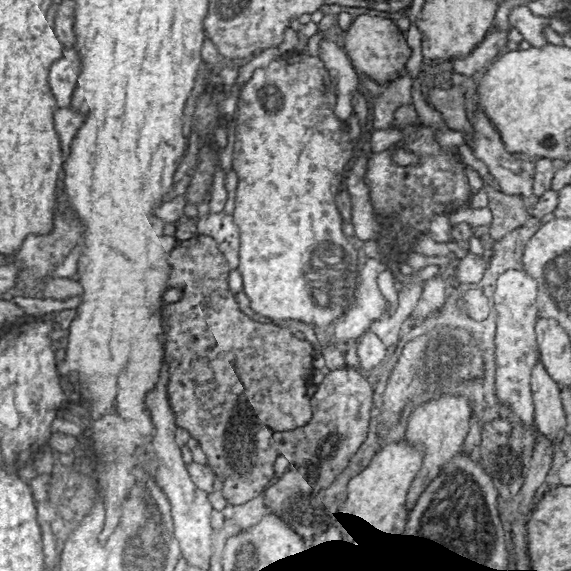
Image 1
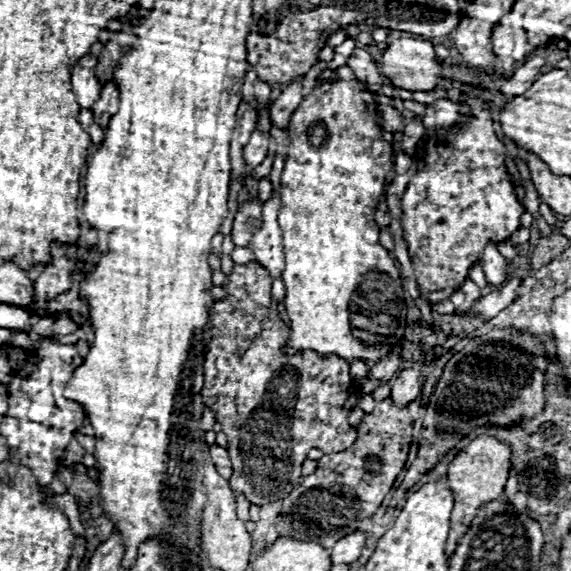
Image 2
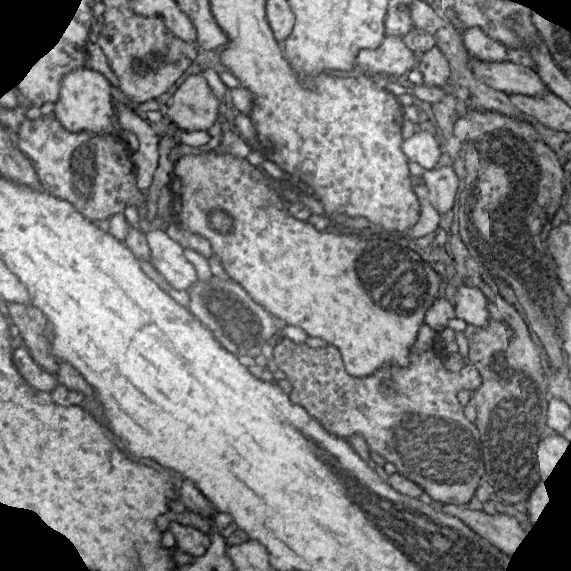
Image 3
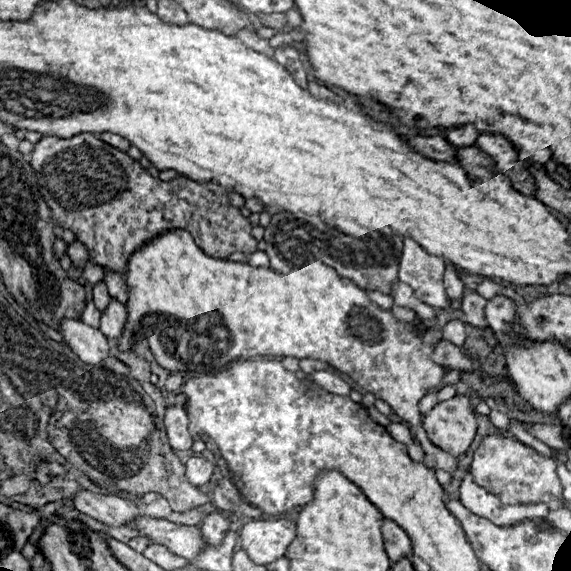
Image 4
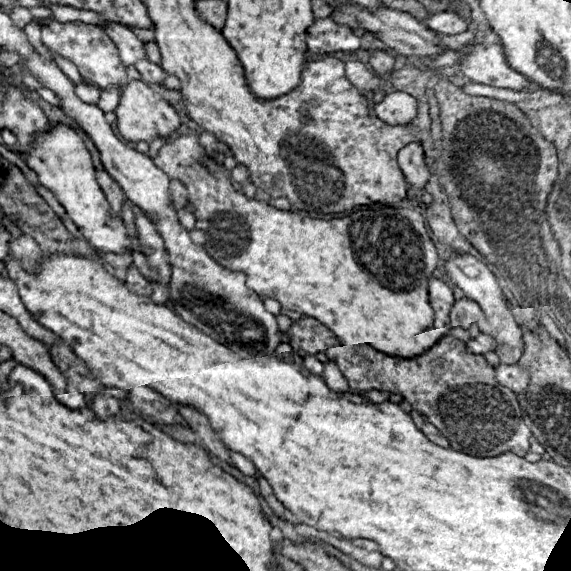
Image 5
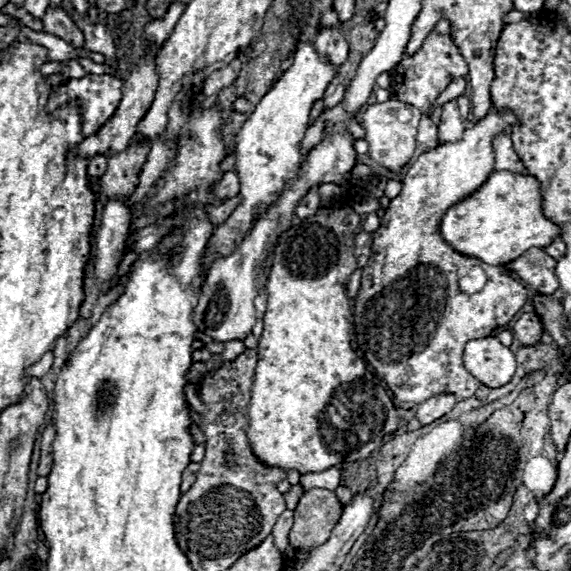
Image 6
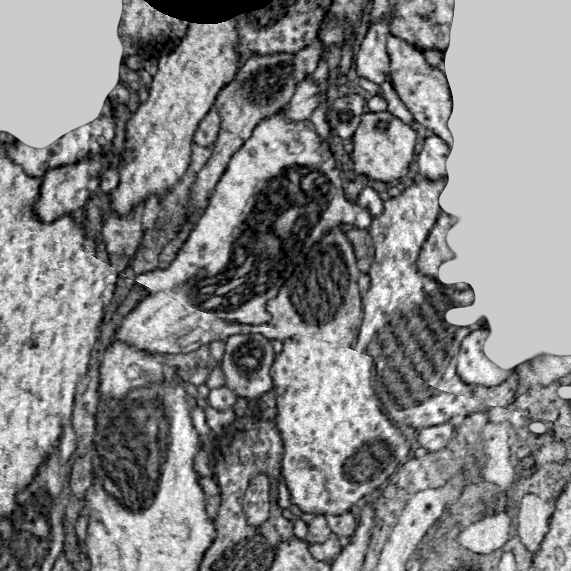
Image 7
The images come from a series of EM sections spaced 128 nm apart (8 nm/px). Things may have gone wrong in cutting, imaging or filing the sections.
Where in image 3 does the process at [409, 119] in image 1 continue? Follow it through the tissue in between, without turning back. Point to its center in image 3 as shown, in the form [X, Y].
[242, 99]

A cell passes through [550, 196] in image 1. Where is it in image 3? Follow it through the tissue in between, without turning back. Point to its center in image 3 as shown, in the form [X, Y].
[435, 68]

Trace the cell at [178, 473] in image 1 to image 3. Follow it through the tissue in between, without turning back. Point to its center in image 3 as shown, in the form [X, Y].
[505, 533]

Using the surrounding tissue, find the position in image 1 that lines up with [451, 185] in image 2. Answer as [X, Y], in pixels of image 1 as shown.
[403, 166]

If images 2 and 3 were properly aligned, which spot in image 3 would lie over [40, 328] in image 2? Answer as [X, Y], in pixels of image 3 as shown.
[203, 551]

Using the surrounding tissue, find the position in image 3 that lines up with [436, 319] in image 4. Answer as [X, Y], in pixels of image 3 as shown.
[169, 218]

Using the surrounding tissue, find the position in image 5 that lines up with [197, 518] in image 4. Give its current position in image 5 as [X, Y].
[402, 59]

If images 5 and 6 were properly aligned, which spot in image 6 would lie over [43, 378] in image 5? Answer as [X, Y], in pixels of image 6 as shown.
[120, 119]

